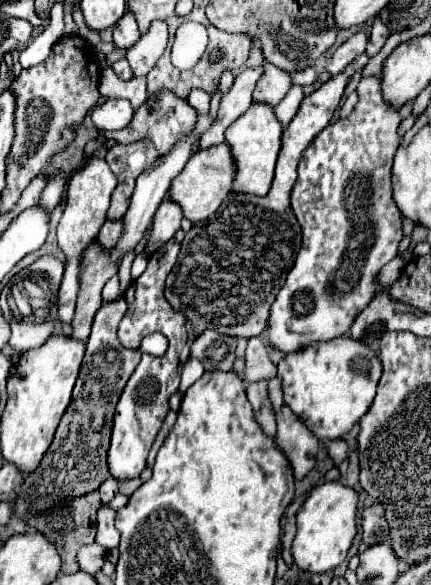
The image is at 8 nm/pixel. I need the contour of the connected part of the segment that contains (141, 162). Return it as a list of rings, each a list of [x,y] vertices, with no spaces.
[[[142,139],[138,143],[130,143],[130,145],[116,143],[114,147],[108,149],[106,163],[110,165],[112,173],[118,177],[118,185],[114,189],[108,217],[106,217],[108,221],[122,219],[122,215],[126,213],[126,209],[130,205],[136,177],[142,171],[146,171],[146,167],[150,167],[150,163],[154,163],[154,159],[158,159],[158,157],[160,157],[160,153],[150,143],[150,139]]]

